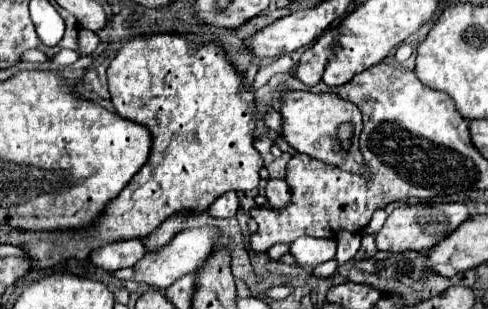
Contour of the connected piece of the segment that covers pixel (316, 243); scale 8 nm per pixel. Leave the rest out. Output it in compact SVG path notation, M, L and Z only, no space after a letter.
M301 236L289 244L289 254L297 260L301 268L315 268L321 262L327 262L335 256L337 240L335 238L311 238L311 236Z

